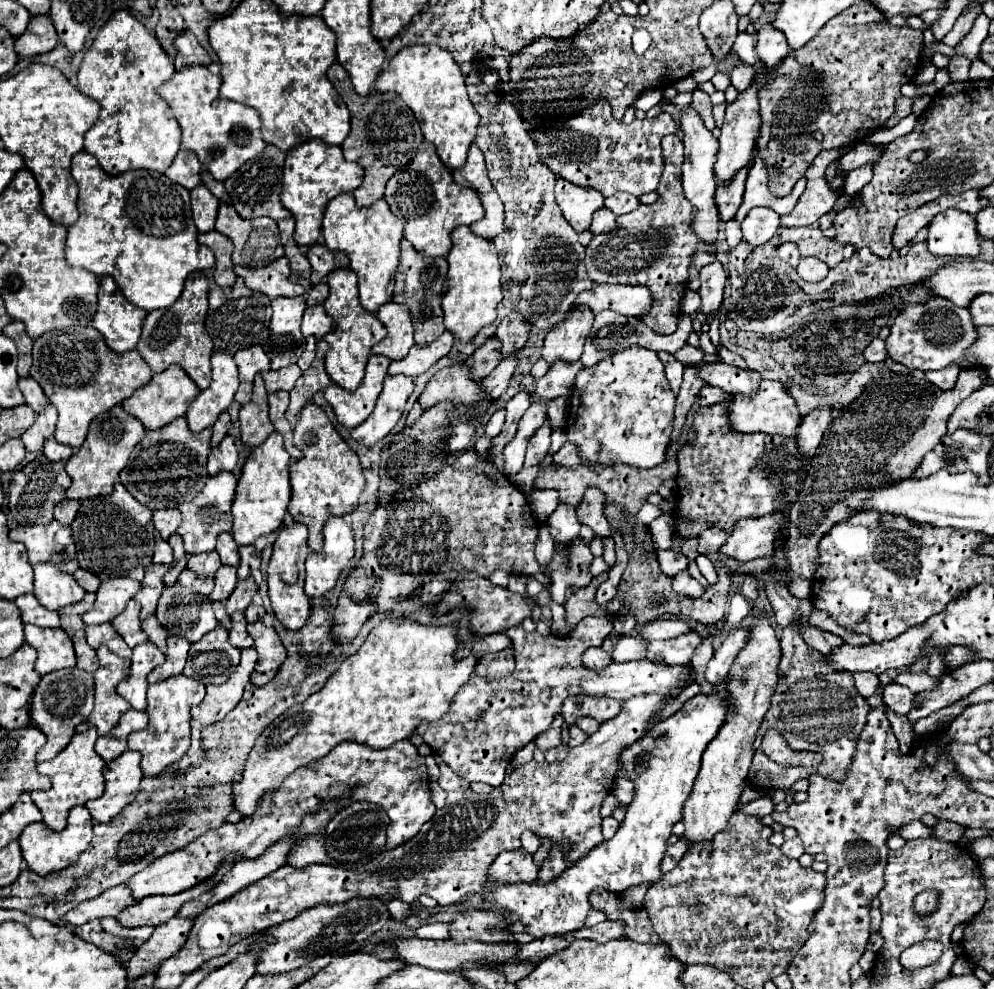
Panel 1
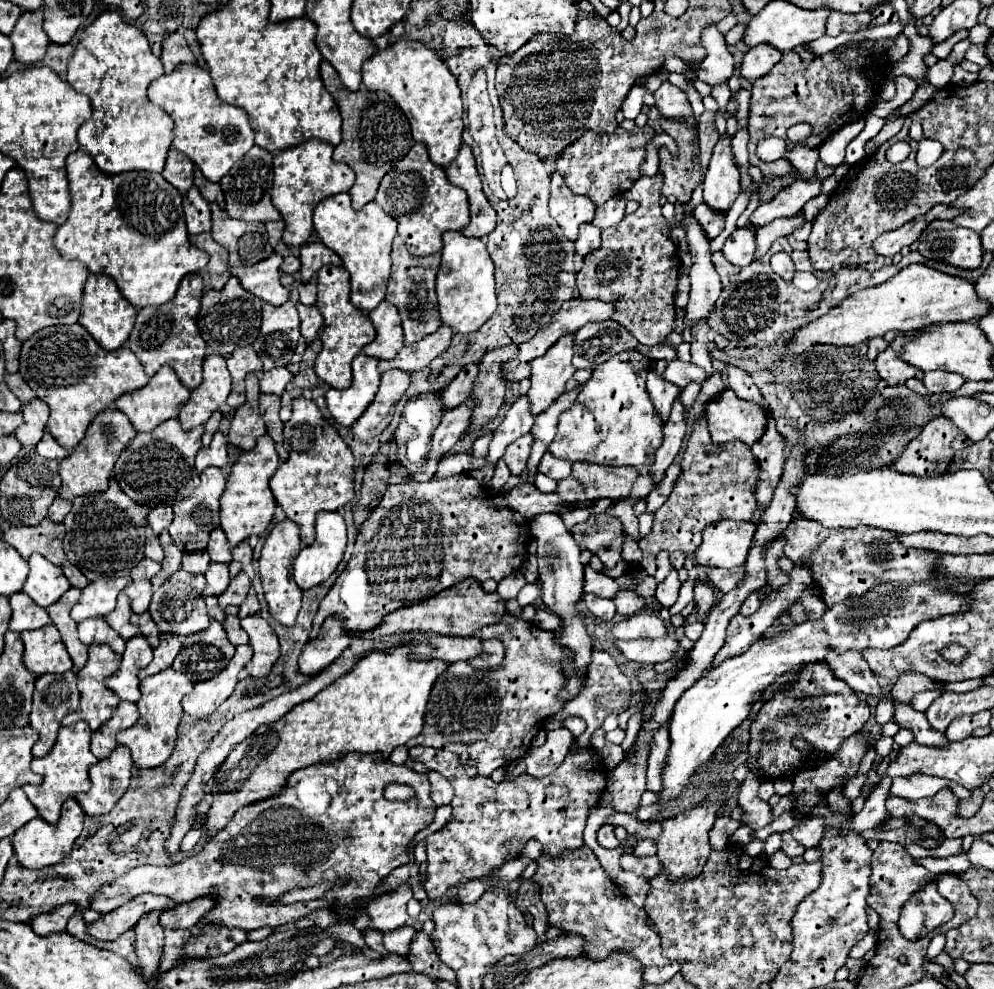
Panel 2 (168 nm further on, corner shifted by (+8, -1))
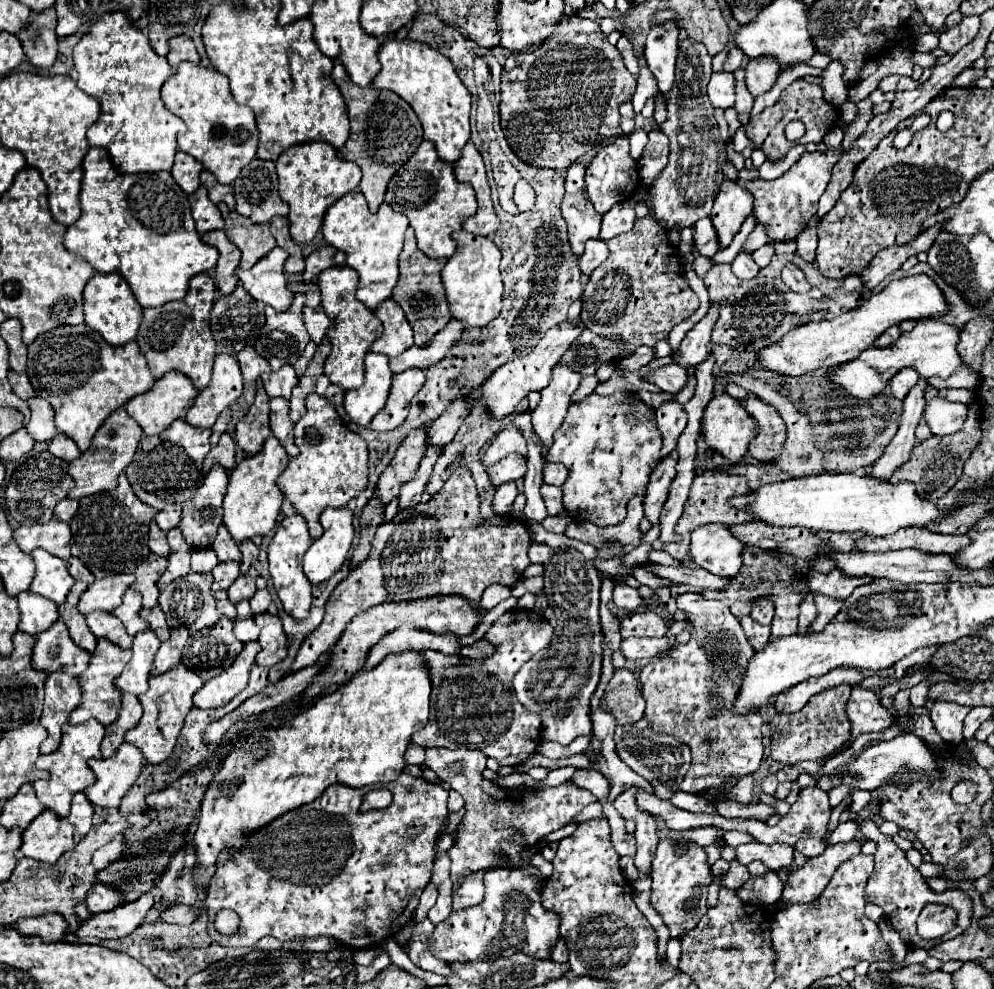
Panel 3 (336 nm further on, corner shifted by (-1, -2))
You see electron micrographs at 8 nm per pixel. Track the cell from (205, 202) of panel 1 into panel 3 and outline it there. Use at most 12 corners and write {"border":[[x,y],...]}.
{"border":[[203,186],[189,196],[199,234],[223,230],[219,208]]}

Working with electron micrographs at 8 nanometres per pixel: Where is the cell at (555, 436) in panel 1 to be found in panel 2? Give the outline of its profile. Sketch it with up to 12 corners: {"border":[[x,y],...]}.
{"border":[[541,472],[535,474],[535,485],[540,491],[556,490],[557,482]]}

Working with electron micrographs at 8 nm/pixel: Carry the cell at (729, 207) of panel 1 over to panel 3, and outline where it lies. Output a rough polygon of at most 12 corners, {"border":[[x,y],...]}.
{"border":[[709,218],[693,228],[697,254],[711,258],[717,248],[717,234]]}

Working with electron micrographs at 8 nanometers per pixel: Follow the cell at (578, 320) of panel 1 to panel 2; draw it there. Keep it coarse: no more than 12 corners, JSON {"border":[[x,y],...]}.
{"border":[[574,333],[532,361],[528,399],[534,415],[564,393],[576,371]]}

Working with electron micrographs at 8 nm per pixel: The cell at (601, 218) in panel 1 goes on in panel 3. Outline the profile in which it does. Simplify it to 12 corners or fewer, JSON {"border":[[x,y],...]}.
{"border":[[589,240],[579,258],[581,274],[591,276],[609,256],[603,240]]}

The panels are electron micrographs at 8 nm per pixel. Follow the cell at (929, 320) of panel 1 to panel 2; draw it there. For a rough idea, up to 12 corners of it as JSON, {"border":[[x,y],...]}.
{"border":[[906,333],[876,357],[878,375],[890,385],[904,383],[920,373],[918,367],[902,361]]}

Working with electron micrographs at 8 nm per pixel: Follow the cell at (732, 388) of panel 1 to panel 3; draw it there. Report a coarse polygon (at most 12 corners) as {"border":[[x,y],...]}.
{"border":[[679,364],[659,366],[645,376],[661,392],[677,394],[687,372]]}

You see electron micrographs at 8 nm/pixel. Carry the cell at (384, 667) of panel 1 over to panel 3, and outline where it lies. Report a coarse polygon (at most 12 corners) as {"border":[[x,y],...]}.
{"border":[[419,652],[387,654],[209,782],[195,888],[221,850],[331,784],[389,784],[429,720]]}

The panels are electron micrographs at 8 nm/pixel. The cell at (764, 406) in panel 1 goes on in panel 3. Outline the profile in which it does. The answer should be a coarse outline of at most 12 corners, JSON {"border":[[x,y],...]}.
{"border":[[729,394],[707,404],[701,432],[709,450],[737,464],[757,422]]}

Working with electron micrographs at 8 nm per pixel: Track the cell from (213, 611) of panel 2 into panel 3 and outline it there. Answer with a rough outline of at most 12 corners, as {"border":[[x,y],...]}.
{"border":[[225,590],[215,592],[217,610],[229,618],[235,616],[235,606]]}

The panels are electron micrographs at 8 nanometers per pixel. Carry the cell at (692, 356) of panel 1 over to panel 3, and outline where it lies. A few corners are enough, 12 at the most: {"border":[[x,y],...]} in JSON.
{"border":[[641,346],[621,358],[615,370],[639,370],[653,360],[653,350]]}

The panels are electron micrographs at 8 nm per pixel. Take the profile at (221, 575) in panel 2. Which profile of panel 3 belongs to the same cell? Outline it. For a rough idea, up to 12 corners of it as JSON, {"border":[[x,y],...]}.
{"border":[[237,560],[213,568],[213,590],[227,590],[239,576]]}

